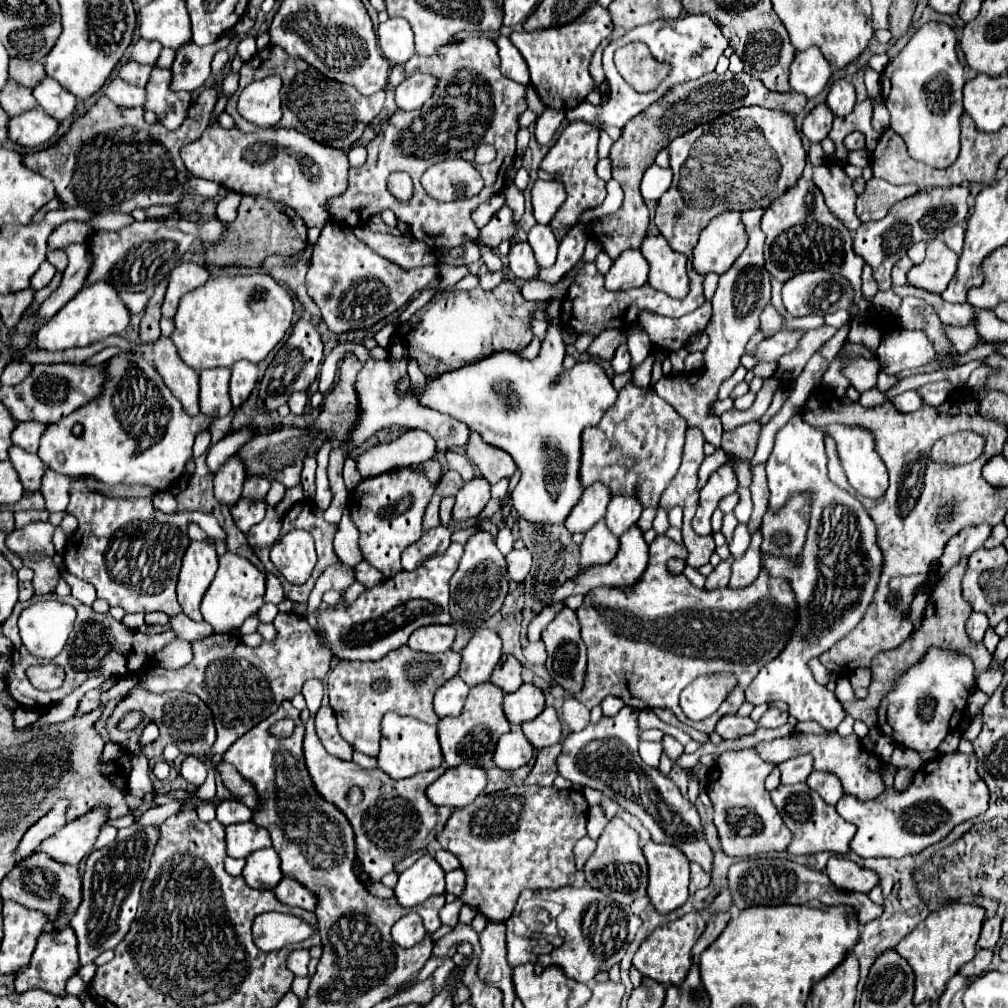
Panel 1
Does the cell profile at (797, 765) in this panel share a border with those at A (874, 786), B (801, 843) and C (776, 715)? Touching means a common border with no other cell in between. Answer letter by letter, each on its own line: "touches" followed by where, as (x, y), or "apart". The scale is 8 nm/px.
A: touches (801, 754)
B: touches (793, 783)
C: apart

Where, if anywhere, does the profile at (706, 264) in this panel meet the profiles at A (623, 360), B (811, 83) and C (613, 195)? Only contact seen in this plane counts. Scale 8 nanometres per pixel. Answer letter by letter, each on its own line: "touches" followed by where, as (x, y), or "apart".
A: apart
B: apart
C: apart

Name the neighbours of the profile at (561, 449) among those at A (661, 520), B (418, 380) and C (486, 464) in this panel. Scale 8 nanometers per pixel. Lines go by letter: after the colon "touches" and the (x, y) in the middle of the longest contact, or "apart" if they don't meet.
A: apart
B: touches (414, 387)
C: touches (496, 446)

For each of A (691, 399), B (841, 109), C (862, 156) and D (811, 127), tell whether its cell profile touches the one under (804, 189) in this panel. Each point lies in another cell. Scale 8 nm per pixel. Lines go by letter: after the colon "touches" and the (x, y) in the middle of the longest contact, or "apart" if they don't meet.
A: touches (764, 245)
B: apart
C: apart
D: apart

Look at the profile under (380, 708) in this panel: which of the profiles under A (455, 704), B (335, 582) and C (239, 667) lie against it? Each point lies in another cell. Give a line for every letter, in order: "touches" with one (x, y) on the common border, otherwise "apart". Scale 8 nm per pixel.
A: touches (436, 693)
B: apart
C: touches (329, 671)

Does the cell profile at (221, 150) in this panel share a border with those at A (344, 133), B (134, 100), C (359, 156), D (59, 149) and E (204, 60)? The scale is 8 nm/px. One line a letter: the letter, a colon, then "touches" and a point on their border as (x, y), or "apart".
A: touches (312, 138)
B: apart
C: touches (348, 159)
D: touches (186, 144)
E: apart

